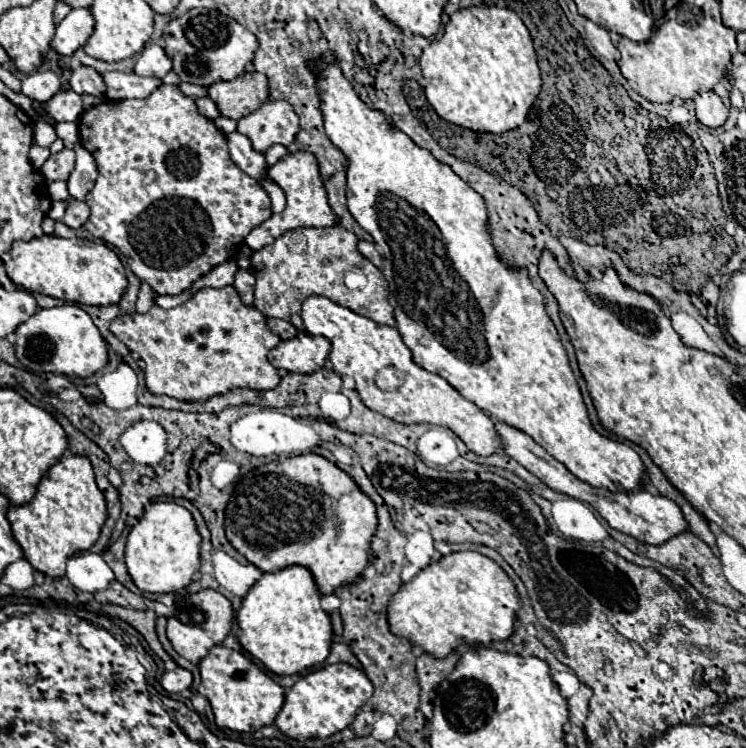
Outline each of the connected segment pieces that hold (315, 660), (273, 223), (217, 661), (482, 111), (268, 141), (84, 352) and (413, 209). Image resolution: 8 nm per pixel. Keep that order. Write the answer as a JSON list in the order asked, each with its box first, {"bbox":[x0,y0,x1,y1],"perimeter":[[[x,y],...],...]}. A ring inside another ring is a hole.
[{"bbox":[237,566,333,674],"perimeter":[[[287,566],[279,572],[265,572],[261,580],[257,580],[255,586],[249,590],[249,594],[243,598],[243,604],[237,612],[241,646],[275,674],[297,674],[305,668],[321,664],[329,656],[333,628],[329,614],[323,612],[319,602],[321,602],[321,592],[311,572],[305,566]]]},{"bbox":[245,154,337,250],"perimeter":[[[287,154],[285,158],[281,158],[273,168],[269,168],[267,172],[269,180],[275,182],[287,196],[287,206],[281,214],[273,214],[269,220],[265,220],[263,224],[259,224],[255,230],[251,230],[245,238],[245,244],[251,250],[261,250],[269,244],[275,242],[277,236],[281,236],[287,230],[295,230],[295,228],[305,228],[305,226],[313,226],[313,228],[325,228],[325,226],[333,226],[337,224],[335,214],[329,208],[327,202],[327,192],[323,190],[323,182],[319,178],[319,166],[315,166],[315,158],[311,158],[311,154]]]},{"bbox":[199,644,283,732],"perimeter":[[[219,644],[213,646],[209,654],[199,662],[199,670],[203,682],[199,692],[211,702],[219,728],[255,732],[267,724],[273,724],[277,712],[283,706],[283,688],[271,680],[251,658]]]},{"bbox":[419,4,541,134],"perimeter":[[[481,4],[453,12],[443,36],[439,40],[433,40],[423,50],[419,64],[427,80],[425,96],[435,112],[443,120],[475,132],[499,134],[505,130],[513,130],[525,120],[531,104],[537,100],[537,94],[541,90],[541,74],[531,34],[523,20],[511,8]]]},{"bbox":[237,100,299,154],"perimeter":[[[267,100],[255,112],[237,122],[237,132],[245,134],[261,154],[265,154],[273,144],[289,146],[299,130],[297,114],[291,104],[283,100]]]},{"bbox":[15,304,107,378],"perimeter":[[[75,304],[39,308],[15,330],[15,354],[33,372],[59,372],[87,378],[107,364],[107,344],[85,310]]]},{"bbox":[321,54,645,492],"perimeter":[[[327,54],[321,60],[321,112],[323,112],[323,120],[325,120],[325,132],[331,138],[331,142],[343,150],[349,168],[347,168],[347,206],[349,212],[353,214],[353,218],[373,236],[381,256],[383,256],[383,276],[389,284],[389,302],[395,308],[395,320],[397,320],[397,330],[405,342],[405,346],[411,350],[411,356],[415,360],[415,364],[419,364],[421,368],[425,368],[431,374],[437,374],[441,378],[445,378],[453,388],[457,388],[457,392],[471,400],[473,404],[477,404],[481,410],[489,412],[491,418],[501,420],[525,434],[529,434],[541,448],[545,448],[555,460],[559,460],[577,480],[587,482],[589,486],[595,488],[605,488],[609,492],[633,492],[633,490],[641,490],[643,482],[645,482],[645,466],[639,458],[639,454],[617,440],[609,440],[607,436],[601,436],[599,432],[593,430],[589,416],[587,416],[587,408],[583,404],[579,386],[575,382],[575,376],[569,368],[569,360],[567,360],[567,352],[557,336],[557,330],[551,322],[551,318],[545,312],[545,304],[543,304],[543,296],[541,292],[529,282],[527,272],[525,270],[509,270],[505,266],[505,262],[497,256],[493,244],[491,244],[491,236],[487,232],[487,206],[483,202],[483,198],[471,190],[471,186],[467,186],[449,166],[443,166],[441,162],[437,162],[427,150],[415,146],[415,142],[405,136],[401,130],[387,126],[385,118],[381,112],[373,112],[369,110],[359,96],[355,94],[355,90],[351,88],[351,84],[343,78],[341,70],[337,64],[333,64],[333,56]]]}]

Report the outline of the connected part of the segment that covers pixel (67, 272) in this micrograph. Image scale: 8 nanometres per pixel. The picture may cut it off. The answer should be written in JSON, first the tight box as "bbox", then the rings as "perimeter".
{"bbox":[7,236,127,306],"perimeter":[[[41,236],[29,242],[15,242],[9,252],[7,276],[29,292],[39,292],[65,302],[83,306],[109,306],[121,300],[127,276],[117,254],[103,242],[83,238]]]}

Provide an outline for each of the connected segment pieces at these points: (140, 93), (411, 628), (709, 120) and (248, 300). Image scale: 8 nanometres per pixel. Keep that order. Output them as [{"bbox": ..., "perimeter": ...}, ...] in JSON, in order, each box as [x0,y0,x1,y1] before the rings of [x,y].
[{"bbox":[103,72,161,100],"perimeter":[[[107,72],[103,74],[105,96],[109,100],[147,98],[155,88],[161,86],[159,78],[143,78],[133,72]]]},{"bbox":[387,550,519,658],"perimeter":[[[469,550],[441,556],[437,562],[425,566],[411,582],[403,584],[387,606],[387,622],[393,634],[407,638],[411,644],[421,646],[435,658],[445,658],[459,646],[459,642],[487,646],[493,640],[507,640],[513,634],[513,622],[519,606],[519,594],[505,570],[491,558]]]},{"bbox":[695,90,729,128],"perimeter":[[[713,90],[699,92],[695,96],[695,112],[697,112],[699,122],[703,122],[709,128],[719,128],[729,118],[729,108]]]},{"bbox":[233,270,255,306],"perimeter":[[[237,270],[233,286],[235,286],[235,290],[239,292],[239,296],[241,296],[243,304],[245,304],[245,306],[253,306],[253,290],[255,290],[255,276],[251,274],[251,270]]]}]

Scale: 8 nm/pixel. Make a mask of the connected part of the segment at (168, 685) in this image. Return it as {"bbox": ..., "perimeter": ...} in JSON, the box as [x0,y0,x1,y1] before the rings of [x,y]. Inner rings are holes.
{"bbox":[161,668,193,694],"perimeter":[[[177,668],[175,672],[165,672],[163,678],[161,678],[161,686],[169,692],[169,694],[177,694],[177,692],[183,692],[191,686],[193,678],[191,678],[191,672],[183,670],[183,668]]]}

